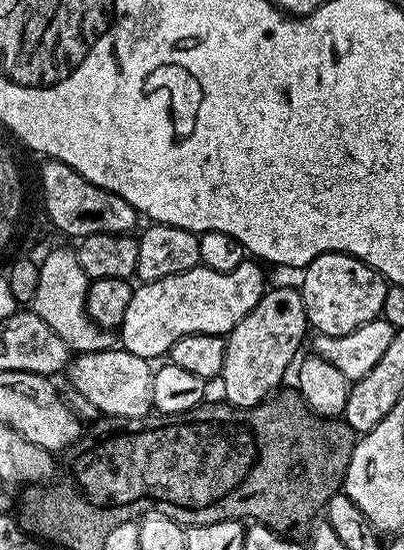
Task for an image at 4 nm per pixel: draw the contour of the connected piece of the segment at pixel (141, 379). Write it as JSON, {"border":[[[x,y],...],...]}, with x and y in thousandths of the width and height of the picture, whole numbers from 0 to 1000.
{"border":[[[302,629],[248,640],[193,642],[161,671],[161,684],[176,689],[188,716],[200,725],[218,727],[257,758],[361,758],[379,742],[374,731],[376,682],[379,669],[366,656],[339,651],[339,644],[319,644]]]}

